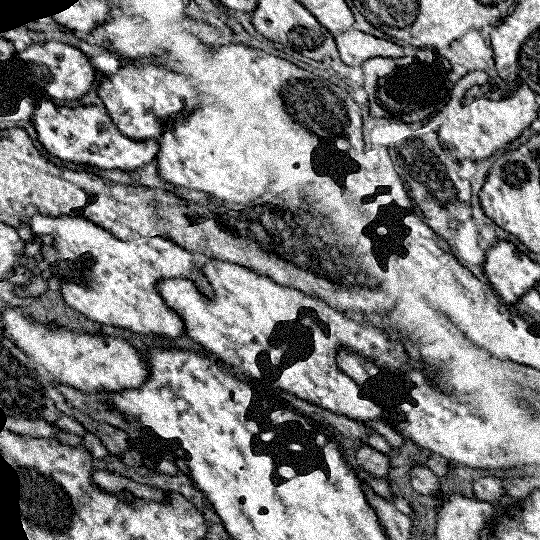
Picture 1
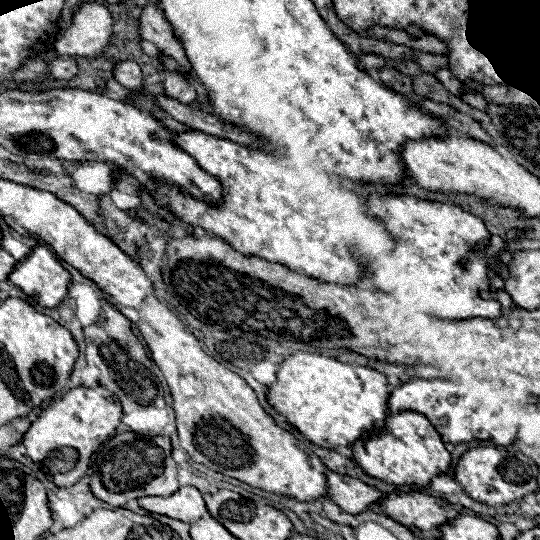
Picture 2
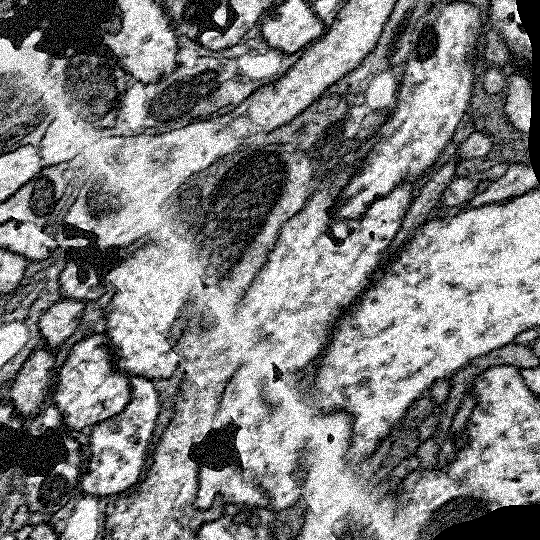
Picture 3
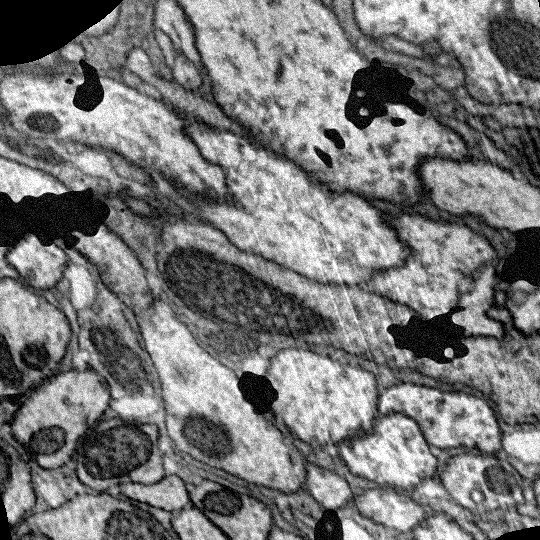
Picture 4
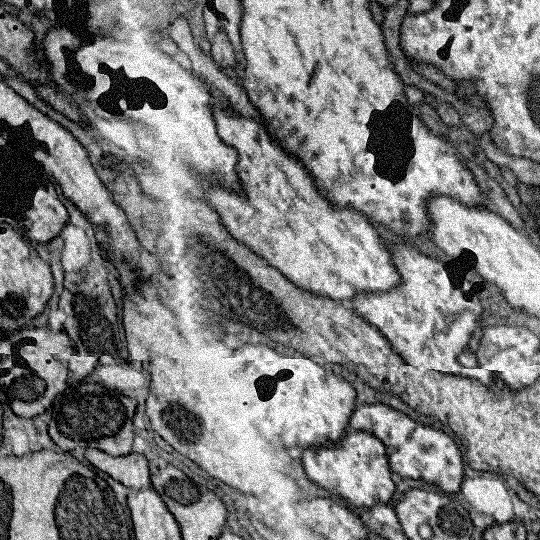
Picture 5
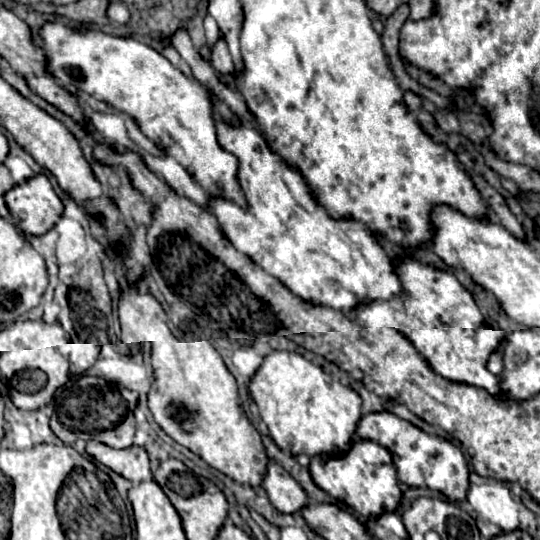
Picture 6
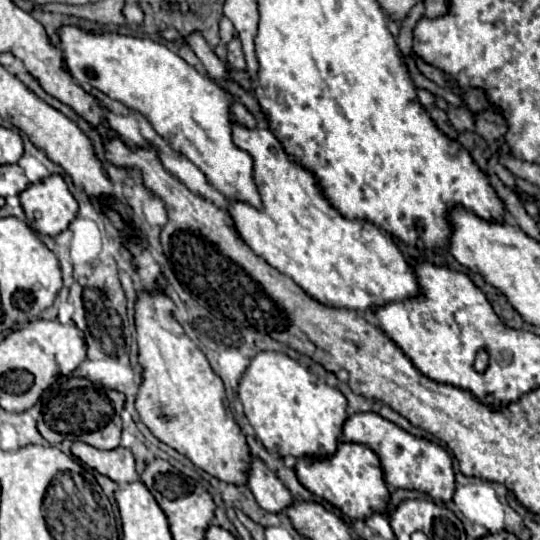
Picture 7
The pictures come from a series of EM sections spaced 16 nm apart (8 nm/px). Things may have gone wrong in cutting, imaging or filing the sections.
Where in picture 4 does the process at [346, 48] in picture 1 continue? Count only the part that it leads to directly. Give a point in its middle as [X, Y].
[170, 494]

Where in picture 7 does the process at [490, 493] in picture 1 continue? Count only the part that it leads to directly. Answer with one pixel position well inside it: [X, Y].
[133, 13]

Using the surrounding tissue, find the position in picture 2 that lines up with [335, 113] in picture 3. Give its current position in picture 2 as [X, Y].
[121, 221]

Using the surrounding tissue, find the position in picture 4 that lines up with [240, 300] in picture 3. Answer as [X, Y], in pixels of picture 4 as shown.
[315, 279]

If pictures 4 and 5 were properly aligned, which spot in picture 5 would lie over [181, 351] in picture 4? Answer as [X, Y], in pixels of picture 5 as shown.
[157, 335]

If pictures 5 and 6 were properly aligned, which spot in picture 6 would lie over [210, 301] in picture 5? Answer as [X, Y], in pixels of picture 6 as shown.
[212, 308]

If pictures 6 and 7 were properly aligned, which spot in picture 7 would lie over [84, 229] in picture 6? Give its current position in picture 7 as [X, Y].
[98, 228]

